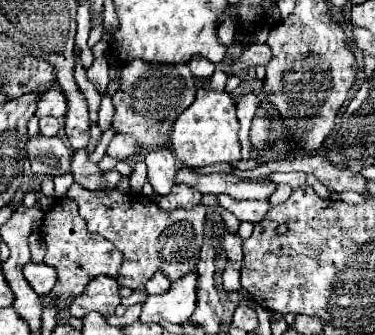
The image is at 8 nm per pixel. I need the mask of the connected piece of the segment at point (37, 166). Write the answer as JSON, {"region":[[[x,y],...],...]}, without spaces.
{"region":[[[29,136],[25,144],[31,170],[37,176],[59,176],[71,172],[71,150],[63,144],[61,136]]]}

